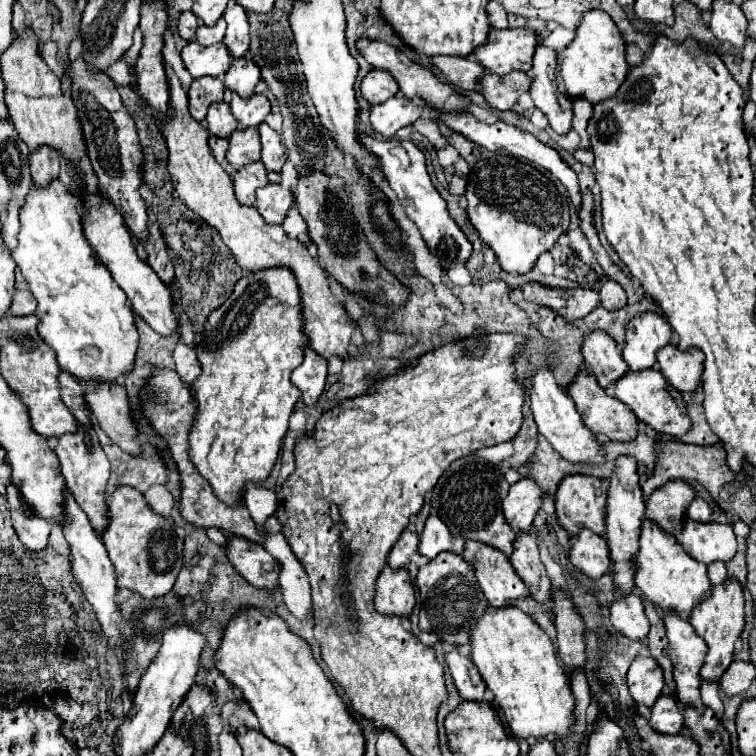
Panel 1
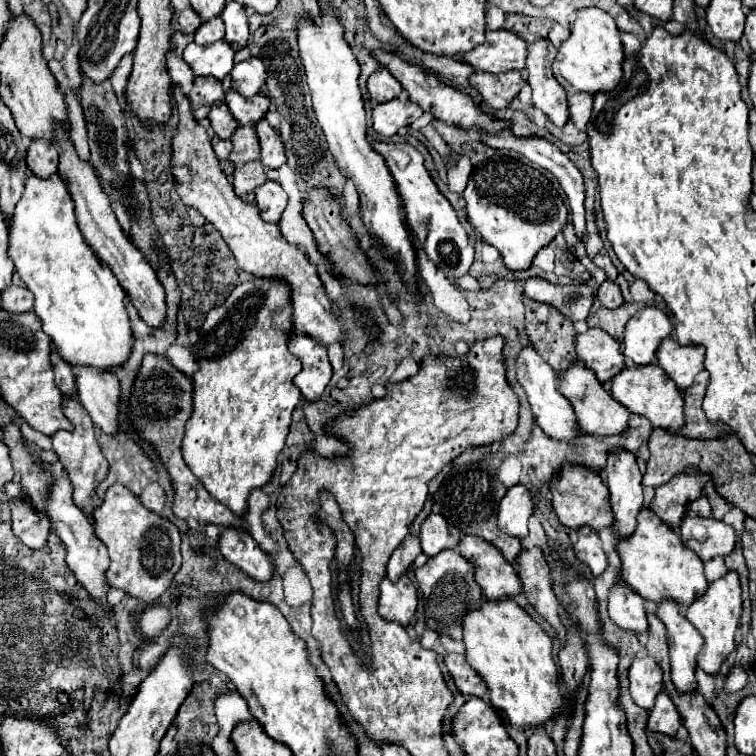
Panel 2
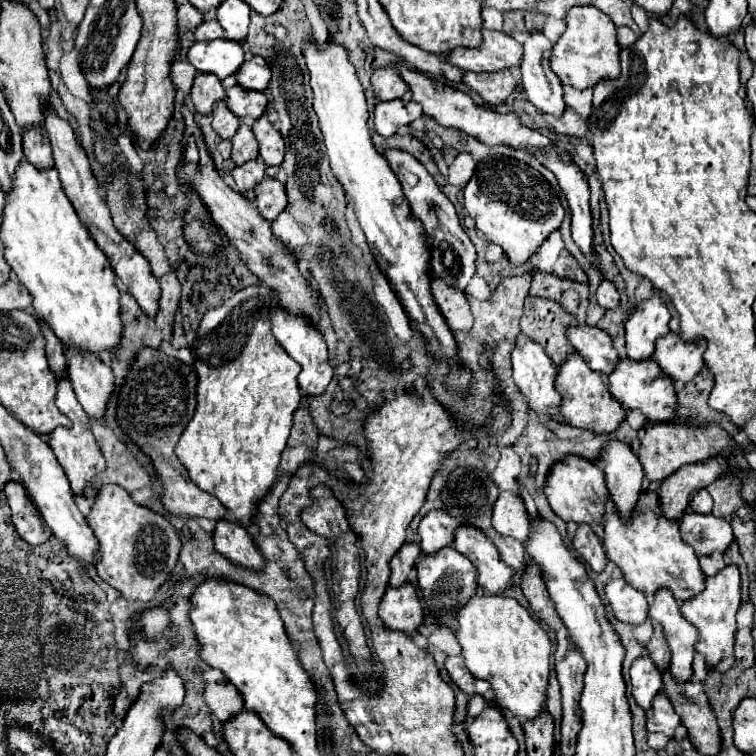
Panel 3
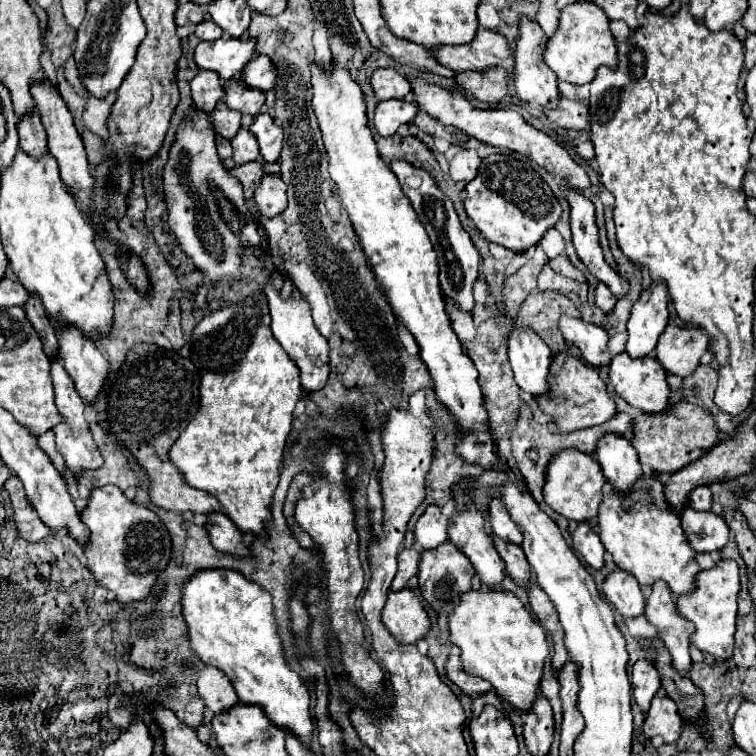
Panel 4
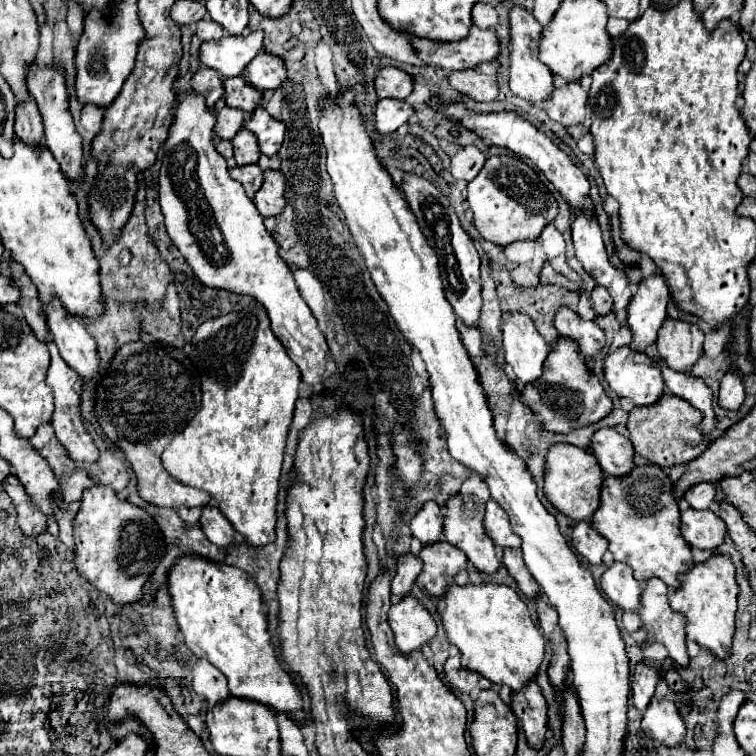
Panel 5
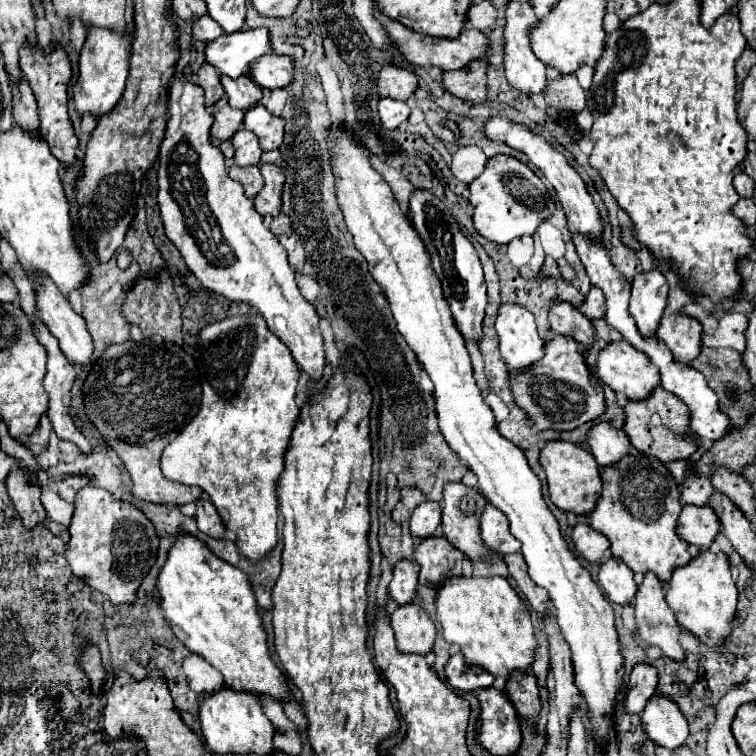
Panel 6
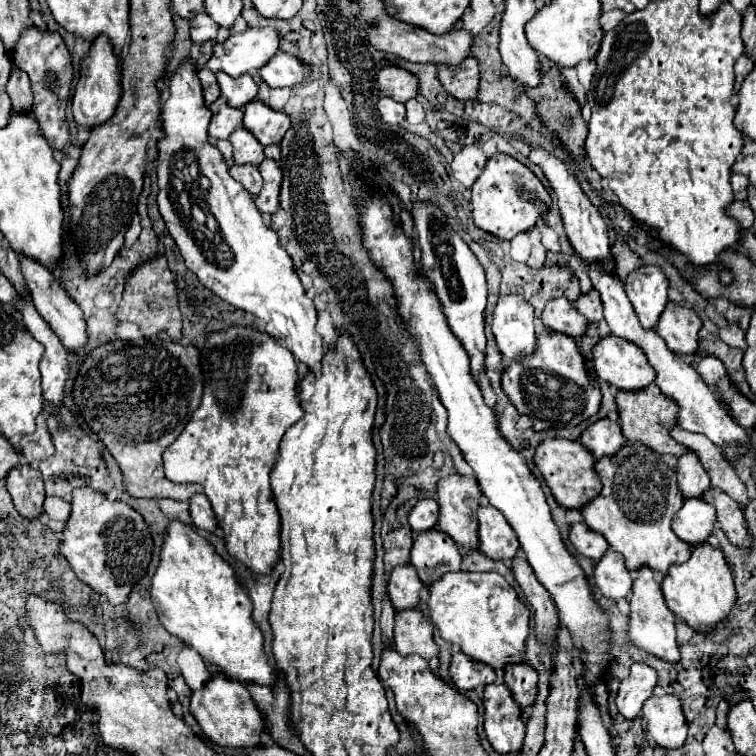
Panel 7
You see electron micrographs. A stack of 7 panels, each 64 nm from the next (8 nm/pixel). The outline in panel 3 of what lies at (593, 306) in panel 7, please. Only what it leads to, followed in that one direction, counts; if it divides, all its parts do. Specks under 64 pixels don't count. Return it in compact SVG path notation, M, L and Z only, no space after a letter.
M602 280L602 284L598 286L598 292L596 292L596 298L598 298L598 304L606 310L616 308L620 304L620 294L610 280Z

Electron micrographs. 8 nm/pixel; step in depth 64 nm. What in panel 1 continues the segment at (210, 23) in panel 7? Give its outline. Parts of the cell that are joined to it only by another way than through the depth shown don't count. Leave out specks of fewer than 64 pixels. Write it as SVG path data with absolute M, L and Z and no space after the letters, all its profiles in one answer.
M220 18L214 26L198 26L196 40L198 40L202 46L220 44L220 42L224 40L224 32L226 32L226 22Z

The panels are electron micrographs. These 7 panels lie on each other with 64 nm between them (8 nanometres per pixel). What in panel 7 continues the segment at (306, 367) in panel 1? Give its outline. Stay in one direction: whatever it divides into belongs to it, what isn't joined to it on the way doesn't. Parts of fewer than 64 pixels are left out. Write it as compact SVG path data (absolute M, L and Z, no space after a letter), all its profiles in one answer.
M184 60L178 72L170 78L170 98L162 102L164 138L158 144L158 208L166 222L166 228L180 248L186 268L192 270L198 280L228 304L242 308L264 322L264 330L272 334L282 346L286 346L298 362L304 362L314 374L320 374L320 362L324 358L322 338L316 332L316 308L304 294L304 286L292 266L290 256L280 246L276 232L264 226L264 220L244 186L230 174L220 152L208 142L210 110L204 104L202 86L196 76L192 60Z

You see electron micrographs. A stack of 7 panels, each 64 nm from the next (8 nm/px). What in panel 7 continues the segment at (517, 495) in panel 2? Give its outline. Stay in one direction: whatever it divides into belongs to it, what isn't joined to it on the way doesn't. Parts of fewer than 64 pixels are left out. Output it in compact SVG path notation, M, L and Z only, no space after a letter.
M482 506L478 510L478 538L480 538L480 552L494 560L508 560L516 556L520 544L516 540L514 530L506 522L504 514L500 514L492 506Z

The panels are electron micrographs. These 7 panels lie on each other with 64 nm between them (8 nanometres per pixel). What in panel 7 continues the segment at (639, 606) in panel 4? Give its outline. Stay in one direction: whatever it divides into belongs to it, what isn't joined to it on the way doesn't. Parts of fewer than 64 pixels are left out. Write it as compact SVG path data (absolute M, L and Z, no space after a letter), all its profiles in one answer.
M608 550L604 558L596 562L594 584L610 600L628 598L632 594L632 576L618 552Z

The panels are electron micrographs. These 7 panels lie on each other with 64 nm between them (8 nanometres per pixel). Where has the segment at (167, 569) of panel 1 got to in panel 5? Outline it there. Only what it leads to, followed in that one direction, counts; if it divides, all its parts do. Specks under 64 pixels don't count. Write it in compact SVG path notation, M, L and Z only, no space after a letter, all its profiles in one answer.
M94 486L84 490L80 512L74 518L74 538L76 538L76 566L82 576L90 580L92 586L106 592L116 604L132 604L142 598L142 588L148 582L148 576L152 576L156 564L160 562L160 556L164 556L164 536L154 522L154 518L144 510L138 508L126 500L120 500L118 494L108 486Z

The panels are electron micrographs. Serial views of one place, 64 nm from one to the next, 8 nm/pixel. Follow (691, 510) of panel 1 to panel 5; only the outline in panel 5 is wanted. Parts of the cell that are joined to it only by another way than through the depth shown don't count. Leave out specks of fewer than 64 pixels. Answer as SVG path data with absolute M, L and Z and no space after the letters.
M706 482L706 484L696 484L692 486L686 494L684 494L684 500L694 508L694 510L708 510L714 502L714 496L716 496L716 488L714 484Z

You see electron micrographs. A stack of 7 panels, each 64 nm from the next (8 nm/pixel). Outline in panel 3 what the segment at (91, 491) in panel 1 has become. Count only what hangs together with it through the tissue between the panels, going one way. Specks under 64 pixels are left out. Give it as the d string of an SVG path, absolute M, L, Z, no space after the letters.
M58 380L58 398L56 398L56 406L60 408L62 414L66 414L72 422L72 428L56 428L52 434L50 434L50 448L54 450L54 454L58 456L58 462L64 466L68 478L70 478L70 484L72 484L72 492L76 496L84 494L88 482L98 476L100 472L106 470L106 460L100 452L100 446L98 442L94 440L92 436L92 430L90 430L90 420L88 420L88 414L84 412L84 408L80 406L80 402L76 400L74 396L74 390L72 390L72 384L70 380Z

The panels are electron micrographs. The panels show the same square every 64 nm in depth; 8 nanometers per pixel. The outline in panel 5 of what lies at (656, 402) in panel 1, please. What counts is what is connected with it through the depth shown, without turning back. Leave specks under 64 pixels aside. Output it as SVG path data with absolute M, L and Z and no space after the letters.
M628 346L606 356L604 376L620 398L630 398L636 406L652 406L664 394L660 366L646 354L632 352Z

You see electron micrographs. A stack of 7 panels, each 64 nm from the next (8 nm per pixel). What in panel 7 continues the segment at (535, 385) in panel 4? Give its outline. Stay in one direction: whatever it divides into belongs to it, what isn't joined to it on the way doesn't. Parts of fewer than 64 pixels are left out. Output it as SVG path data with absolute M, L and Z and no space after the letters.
M500 296L494 310L492 332L506 364L530 356L536 350L534 308L524 302L522 296Z

